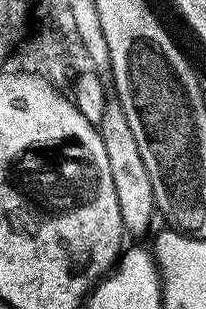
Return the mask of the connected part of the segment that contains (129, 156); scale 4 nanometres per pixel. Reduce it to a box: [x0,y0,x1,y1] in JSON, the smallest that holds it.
[99,99,159,238]

